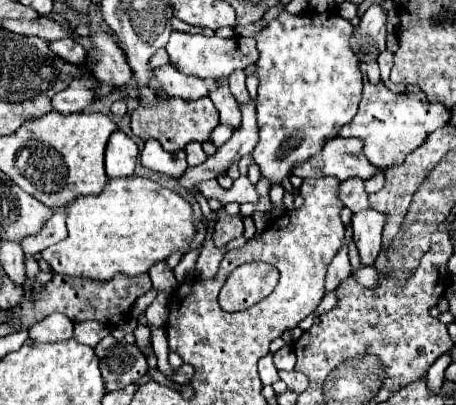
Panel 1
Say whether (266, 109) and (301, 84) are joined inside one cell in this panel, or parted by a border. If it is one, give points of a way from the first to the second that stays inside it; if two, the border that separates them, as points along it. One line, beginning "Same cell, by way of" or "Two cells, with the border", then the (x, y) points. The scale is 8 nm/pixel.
Same cell, by way of (294, 109)

